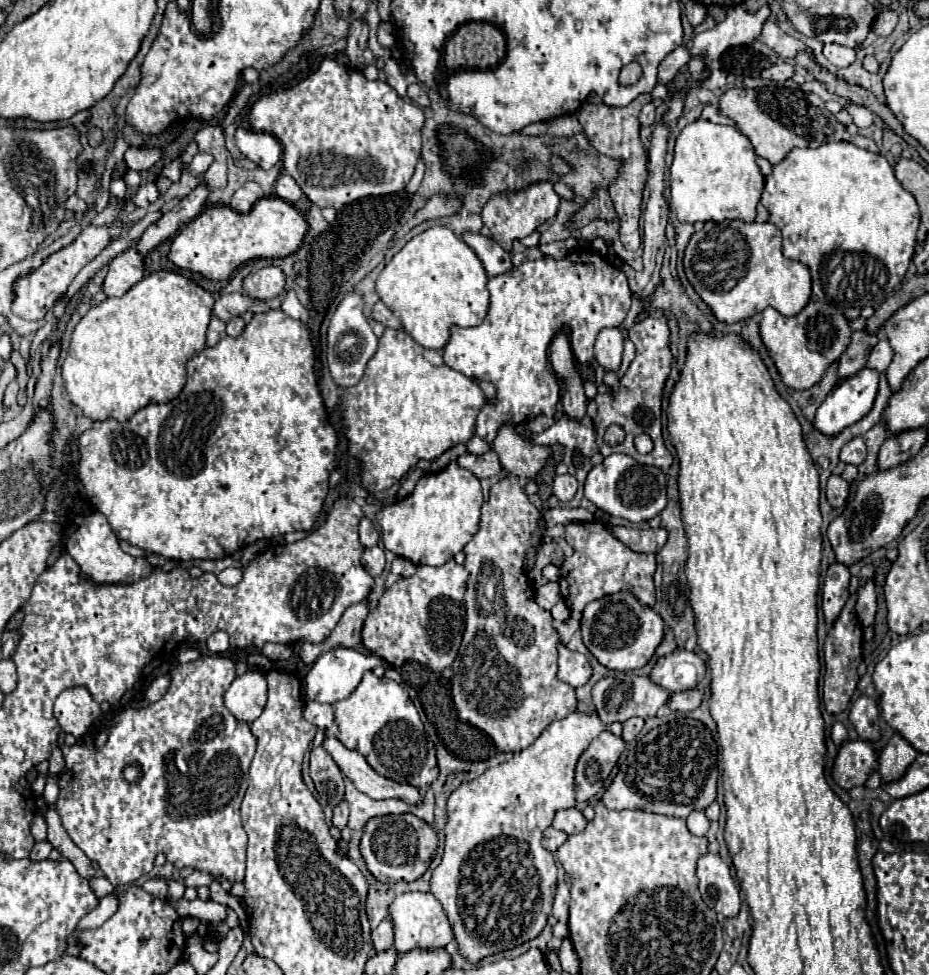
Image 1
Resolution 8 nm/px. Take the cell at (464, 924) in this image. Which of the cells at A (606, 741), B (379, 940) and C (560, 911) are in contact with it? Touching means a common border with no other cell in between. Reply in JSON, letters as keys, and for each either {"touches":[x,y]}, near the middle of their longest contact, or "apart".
{"A":{"touches":[578,759]},"B":"apart","C":{"touches":[553,898]}}

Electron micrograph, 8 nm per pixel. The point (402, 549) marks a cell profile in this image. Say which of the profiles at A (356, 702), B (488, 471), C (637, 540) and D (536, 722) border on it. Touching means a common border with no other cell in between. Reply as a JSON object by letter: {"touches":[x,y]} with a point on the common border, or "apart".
{"A":"apart","B":{"touches":[468,470]},"C":"apart","D":{"touches":[479,526]}}

